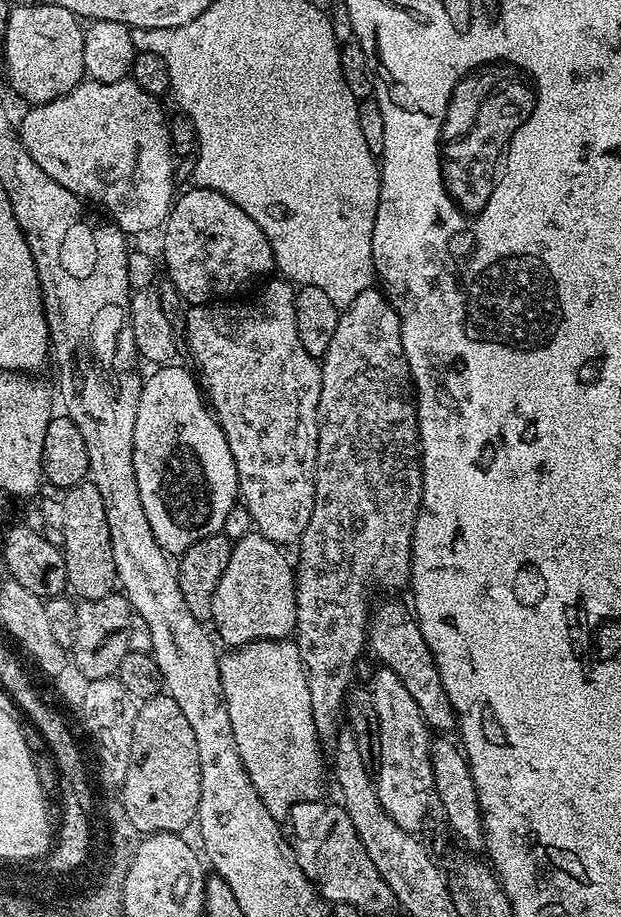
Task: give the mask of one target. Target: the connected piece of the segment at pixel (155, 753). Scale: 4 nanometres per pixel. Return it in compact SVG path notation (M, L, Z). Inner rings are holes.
M167 694L143 701L134 718L134 760L150 760L150 800L128 800L128 812L140 828L179 828L192 815L196 799L202 794L202 770L198 766L198 742L194 730L186 722L178 702Z

